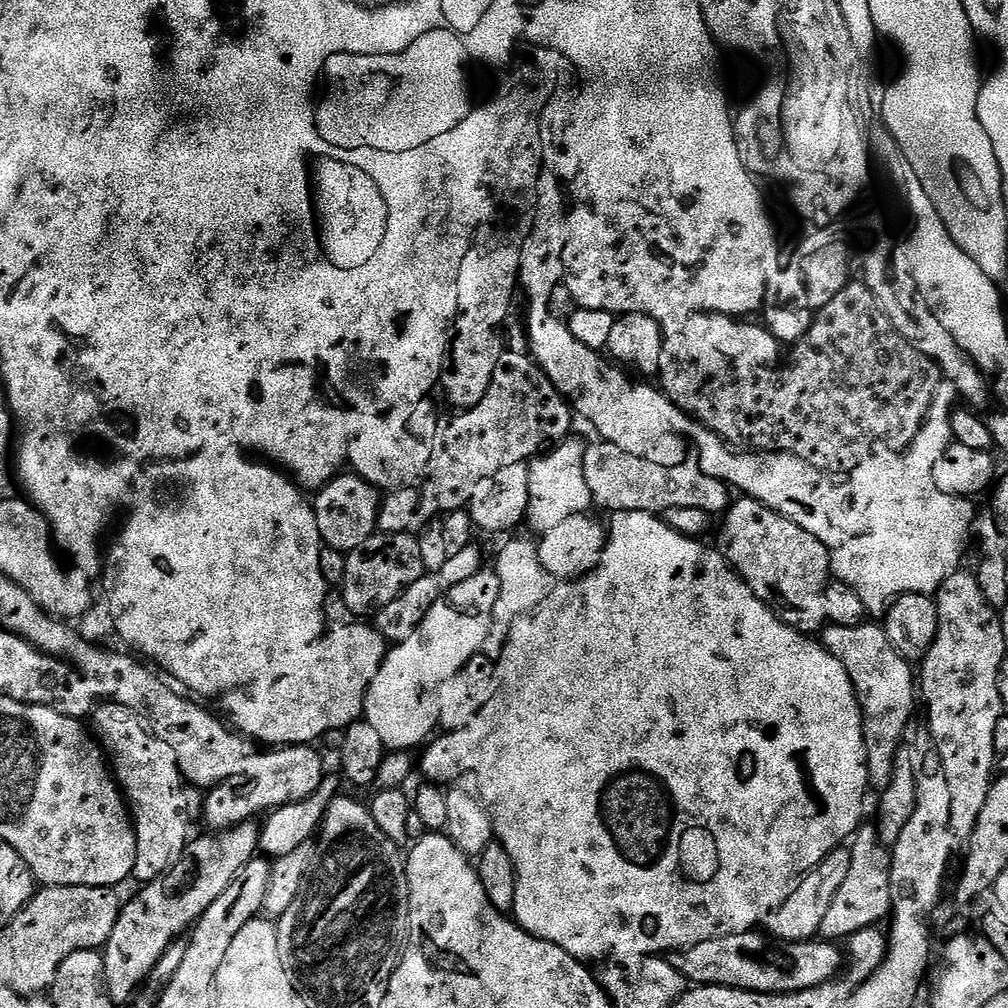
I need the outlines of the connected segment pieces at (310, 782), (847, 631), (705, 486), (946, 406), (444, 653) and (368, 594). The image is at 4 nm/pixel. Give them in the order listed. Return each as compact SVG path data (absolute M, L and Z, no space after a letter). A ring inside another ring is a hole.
M291 745L268 750L266 754L254 754L238 774L217 784L207 793L204 814L214 830L231 828L242 821L255 819L284 804L304 800L316 792L324 780L326 769L316 752L309 745Z
M863 622L854 626L832 624L823 629L822 643L830 654L834 654L844 663L852 679L852 685L856 687L856 696L860 699L860 713L864 716L868 782L873 789L883 790L886 786L890 786L894 778L896 755L902 750L900 739L903 738L904 727L912 716L912 706L918 702L918 684L914 679L913 665L904 659L903 654L890 642L883 627L876 622Z
M595 442L587 445L588 453L584 459L584 477L586 486L590 486L590 494L595 507L609 508L609 513L618 512L651 512L653 514L664 514L672 507L697 507L711 514L723 514L730 507L730 489L728 485L723 484L718 478L710 478L702 474L699 466L693 466L691 463L682 466L667 468L658 466L654 462L646 462L646 458L634 458L634 454L626 454L618 446L607 442Z
M942 390L937 393L934 407L920 427L920 432L906 450L893 450L883 443L869 446L868 452L852 464L852 468L828 468L828 464L812 464L810 472L816 475L816 479L827 485L834 480L850 478L852 472L858 476L858 482L864 484L864 500L854 502L848 509L850 514L840 511L838 514L825 513L821 517L818 534L816 537L829 548L836 546L832 554L831 575L837 581L844 583L857 592L862 600L865 613L872 618L880 618L887 613L897 596L905 596L908 592L932 596L950 578L950 574L961 571L960 559L964 556L964 543L968 540L968 534L974 526L969 524L968 516L977 519L978 508L971 499L964 499L950 494L942 494L934 484L934 464L948 448L952 440L952 426L950 417L954 409L961 403L961 393L949 395ZM845 517L848 522L842 522Z
M482 568L472 578L452 587L404 643L389 649L367 688L363 715L377 731L385 749L414 750L433 735L432 730L447 711L447 688L465 665L485 649L484 644L494 632L500 594L500 578L495 569Z
M411 531L390 534L380 532L372 536L362 546L358 546L346 556L346 574L342 591L344 600L352 612L375 614L385 608L394 598L398 598L426 571L424 552Z

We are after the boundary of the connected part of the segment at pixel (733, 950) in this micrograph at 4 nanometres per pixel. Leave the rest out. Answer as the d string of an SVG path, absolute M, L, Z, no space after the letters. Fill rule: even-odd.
M763 931L739 932L729 936L710 938L690 946L682 952L671 953L674 967L681 972L685 981L692 986L722 986L741 988L747 992L801 992L841 975L846 956L835 943L820 938L810 940L778 940Z

